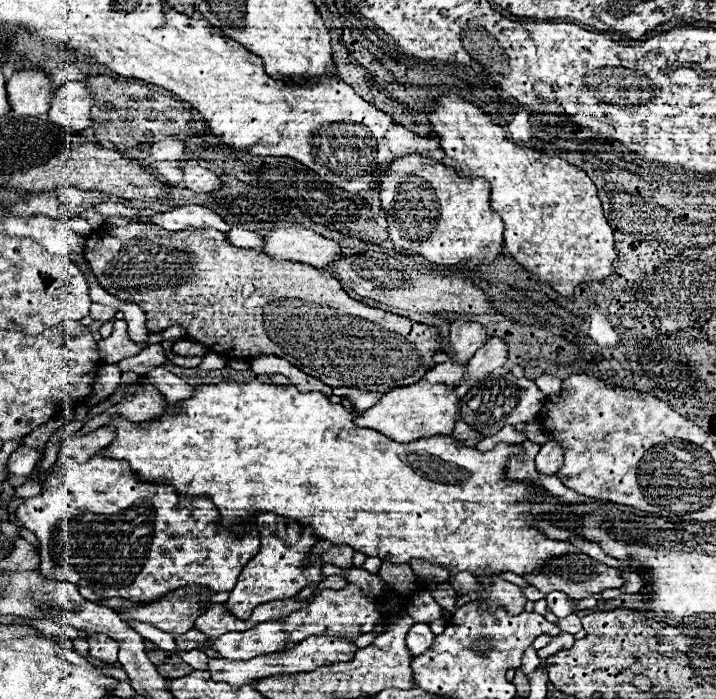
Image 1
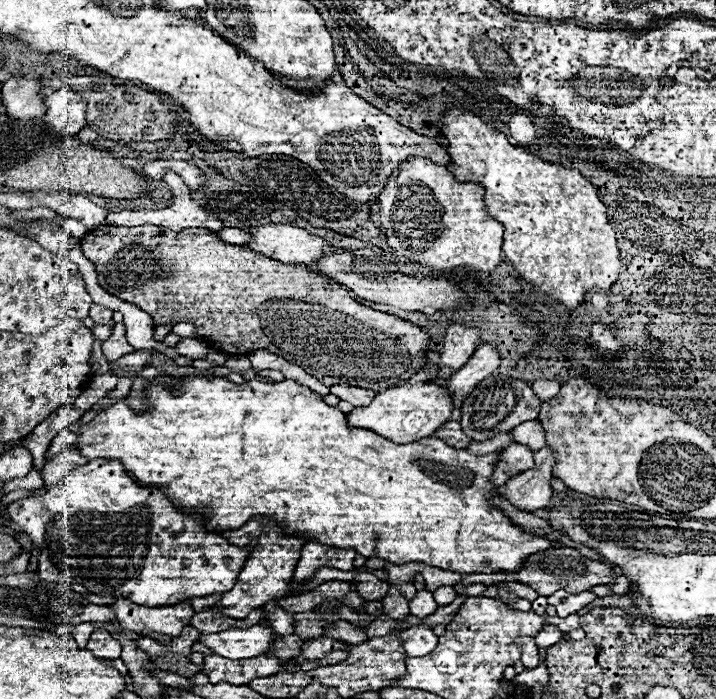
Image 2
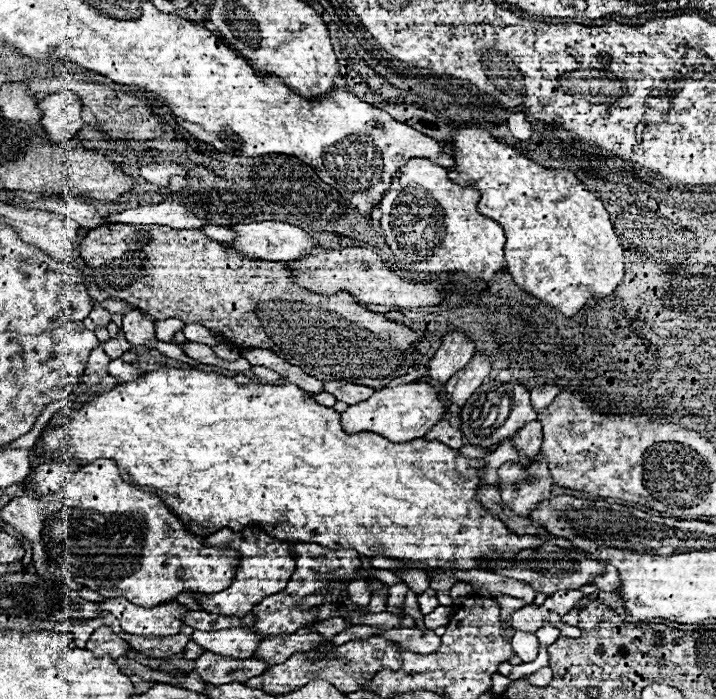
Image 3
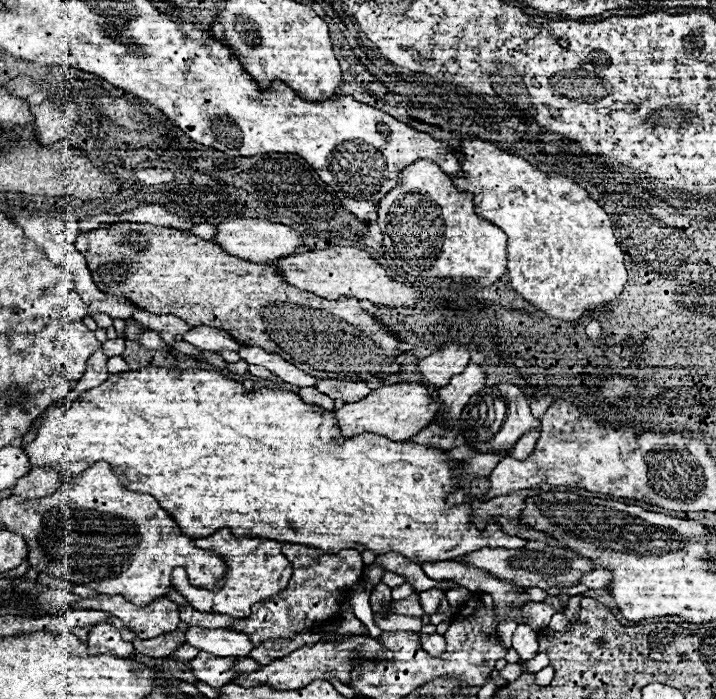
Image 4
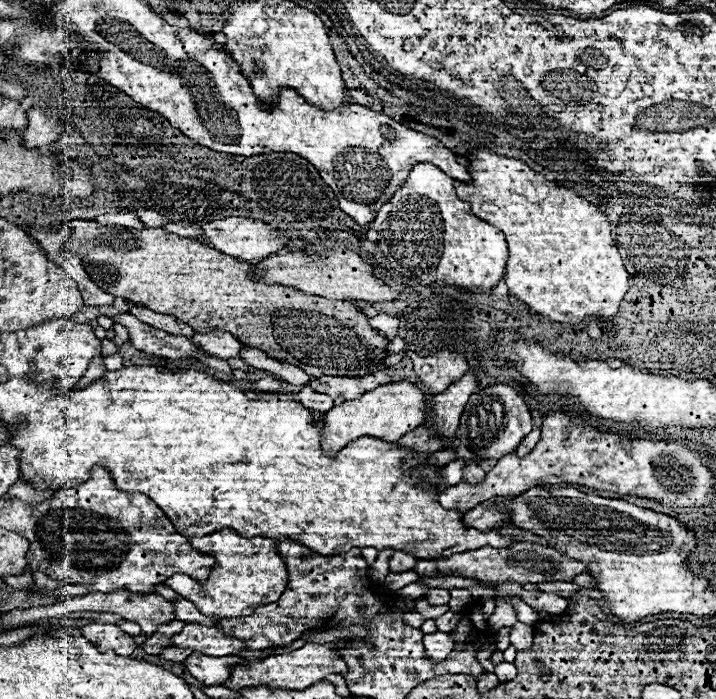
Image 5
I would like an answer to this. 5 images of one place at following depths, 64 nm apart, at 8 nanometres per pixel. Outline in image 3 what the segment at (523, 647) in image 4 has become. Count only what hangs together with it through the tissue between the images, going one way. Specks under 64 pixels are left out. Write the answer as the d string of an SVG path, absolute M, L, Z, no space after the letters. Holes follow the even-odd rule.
M516 632L510 644L524 662L532 662L538 656L538 638L530 632Z

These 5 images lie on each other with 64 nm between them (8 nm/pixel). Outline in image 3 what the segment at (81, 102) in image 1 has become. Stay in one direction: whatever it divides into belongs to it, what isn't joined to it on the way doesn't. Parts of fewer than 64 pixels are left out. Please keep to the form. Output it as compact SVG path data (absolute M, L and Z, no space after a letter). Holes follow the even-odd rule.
M72 92L50 94L38 102L42 112L42 128L50 142L64 142L82 128L82 106Z

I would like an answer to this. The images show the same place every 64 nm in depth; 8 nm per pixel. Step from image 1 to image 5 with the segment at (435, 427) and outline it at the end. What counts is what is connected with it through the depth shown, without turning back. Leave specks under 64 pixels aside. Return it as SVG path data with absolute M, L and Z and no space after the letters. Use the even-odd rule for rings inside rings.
M392 382L382 384L372 392L362 394L356 400L346 400L340 406L332 406L322 416L322 450L326 456L336 456L346 444L360 436L380 438L384 442L396 442L400 436L412 432L424 424L428 412L428 400L420 388L412 382Z

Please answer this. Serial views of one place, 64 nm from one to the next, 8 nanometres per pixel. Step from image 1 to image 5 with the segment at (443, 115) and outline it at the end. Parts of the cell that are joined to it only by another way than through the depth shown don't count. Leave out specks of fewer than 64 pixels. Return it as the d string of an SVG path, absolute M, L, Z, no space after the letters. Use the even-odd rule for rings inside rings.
M478 150L470 158L468 170L472 172L472 184L454 182L458 198L470 204L470 210L476 218L494 224L504 232L510 248L504 282L508 284L512 296L520 302L526 302L538 314L570 326L576 326L588 318L614 320L618 316L620 302L628 292L630 276L610 236L608 218L592 202L584 200L566 186L548 182L522 160L504 158L492 154L490 150Z

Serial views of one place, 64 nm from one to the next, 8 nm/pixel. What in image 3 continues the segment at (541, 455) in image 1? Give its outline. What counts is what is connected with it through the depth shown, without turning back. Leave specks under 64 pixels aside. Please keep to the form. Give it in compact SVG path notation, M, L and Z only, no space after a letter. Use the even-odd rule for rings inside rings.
M544 460L534 462L528 470L530 476L538 478L532 484L508 484L502 488L502 504L508 504L508 508L516 514L526 516L536 504L538 500L546 500L552 492L552 480L548 476L548 464L544 464Z

